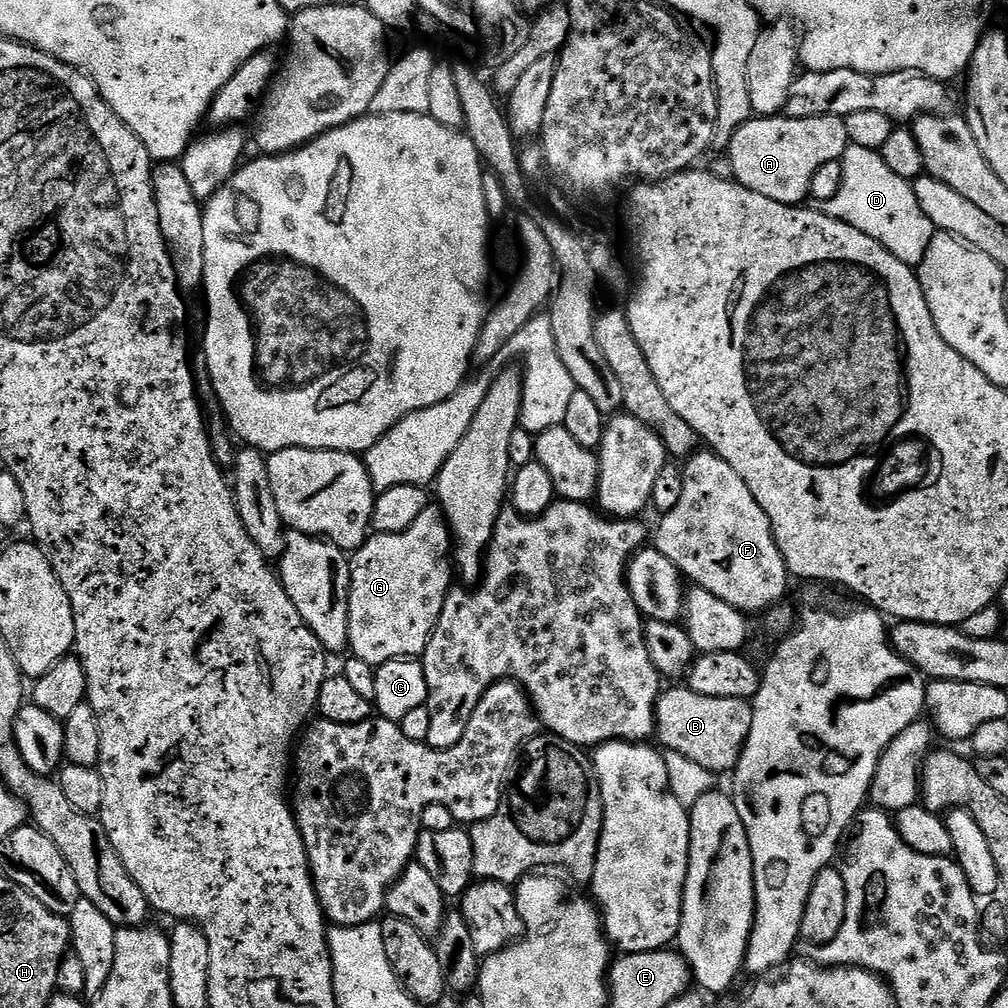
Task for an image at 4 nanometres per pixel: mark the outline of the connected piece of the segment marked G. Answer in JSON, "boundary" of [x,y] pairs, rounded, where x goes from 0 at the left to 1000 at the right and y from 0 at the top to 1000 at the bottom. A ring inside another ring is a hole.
{"boundary":[[[436,502],[415,510],[415,518],[399,530],[369,530],[347,552],[347,593],[345,594],[345,643],[352,654],[370,661],[388,655],[420,652],[438,601],[450,582],[450,533]]]}

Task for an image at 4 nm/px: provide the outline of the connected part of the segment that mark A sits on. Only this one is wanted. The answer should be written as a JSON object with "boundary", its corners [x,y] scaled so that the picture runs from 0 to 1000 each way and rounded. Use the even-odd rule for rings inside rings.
{"boundary":[[[775,113],[740,120],[728,133],[720,155],[726,162],[725,174],[737,187],[756,192],[756,196],[768,196],[768,200],[794,204],[803,197],[808,173],[819,161],[833,159],[841,145],[839,125],[832,115],[785,119]]]}

